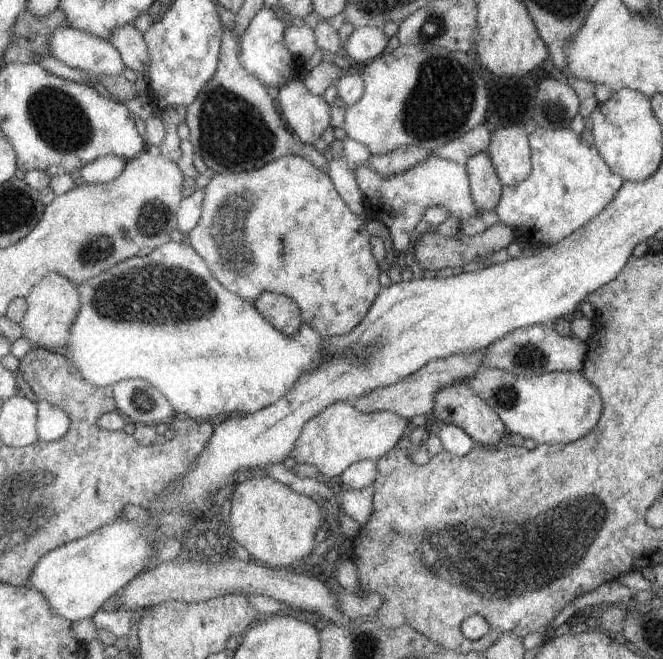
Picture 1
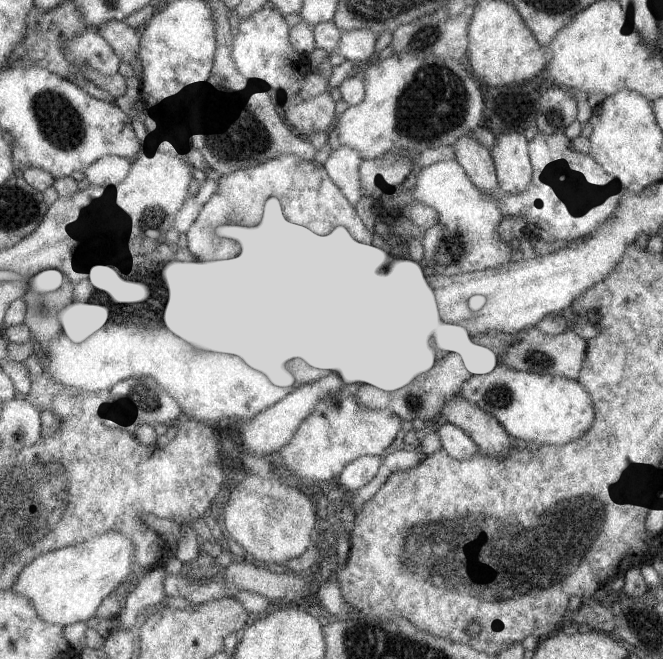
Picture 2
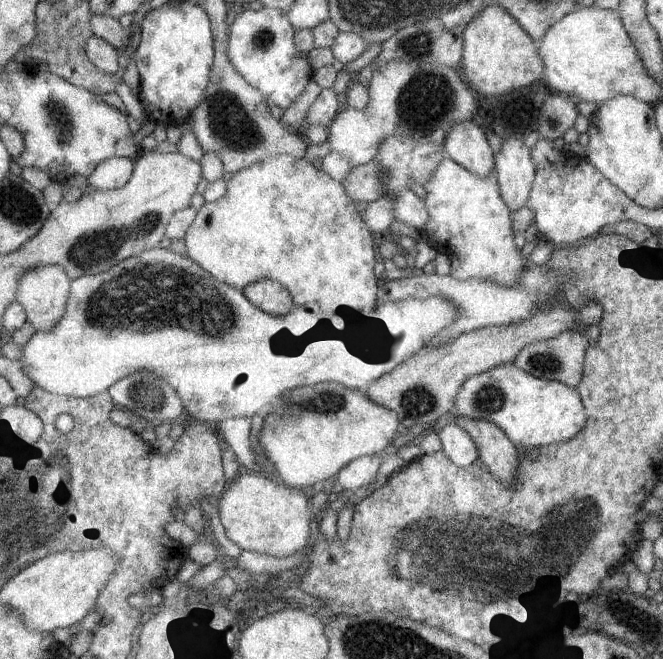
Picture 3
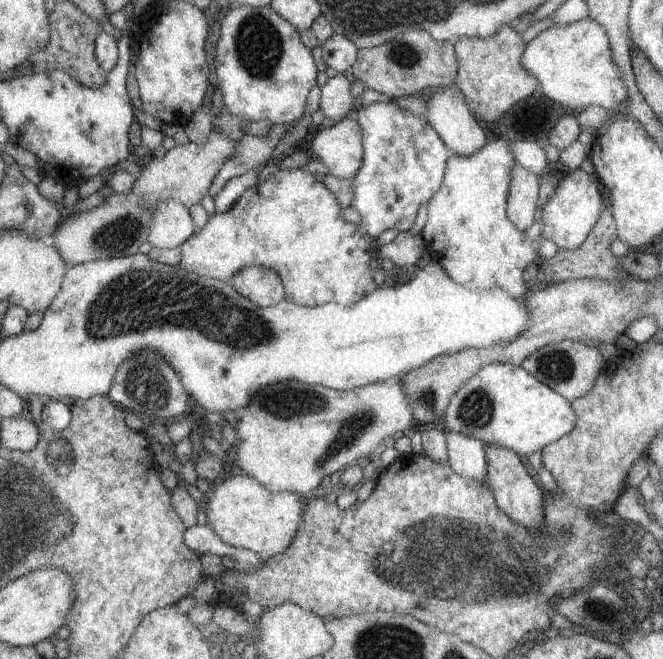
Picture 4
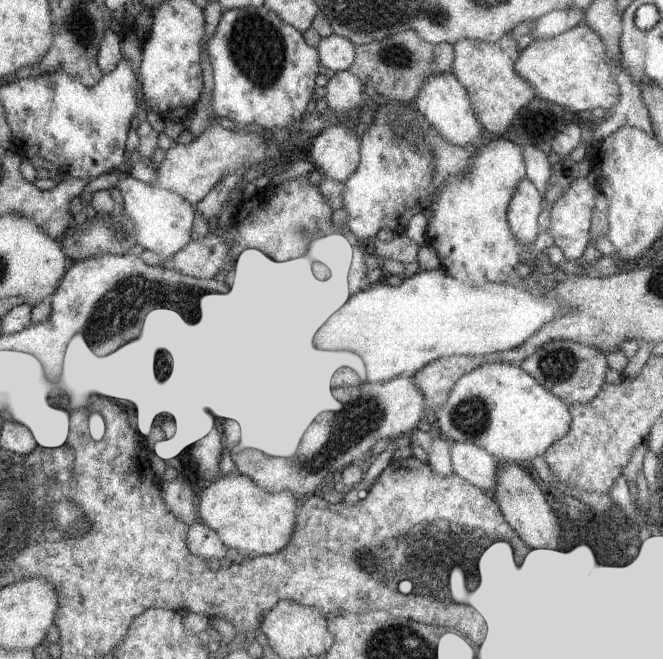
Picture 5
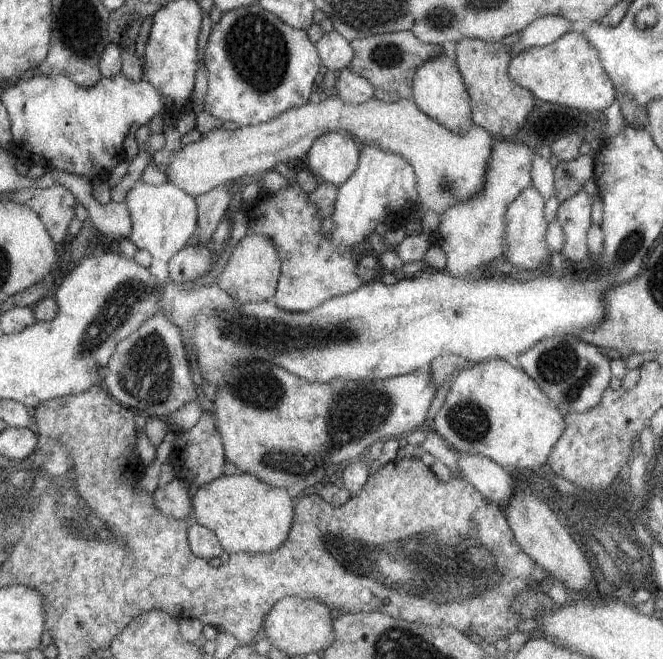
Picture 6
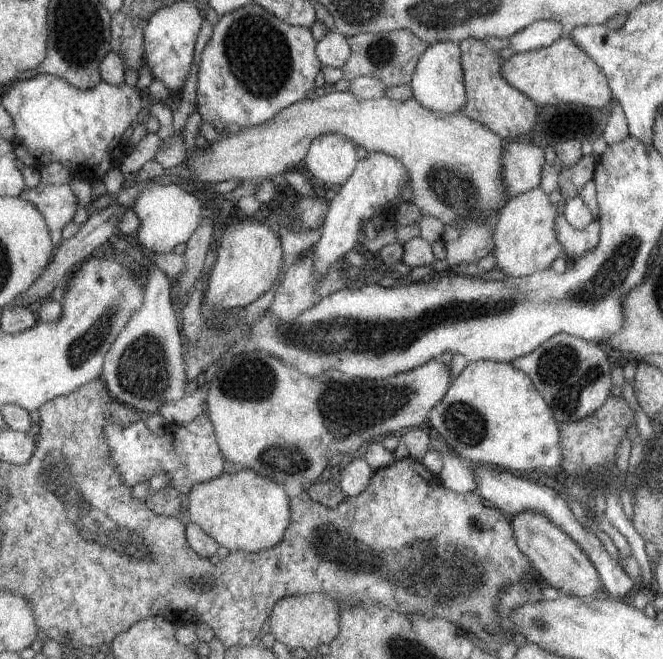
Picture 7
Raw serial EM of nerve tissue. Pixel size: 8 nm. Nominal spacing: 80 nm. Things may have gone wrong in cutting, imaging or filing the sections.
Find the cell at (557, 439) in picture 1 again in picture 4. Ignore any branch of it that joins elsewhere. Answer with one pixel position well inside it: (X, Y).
(502, 405)

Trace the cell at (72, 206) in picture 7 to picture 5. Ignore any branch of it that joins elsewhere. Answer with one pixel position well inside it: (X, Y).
(49, 209)

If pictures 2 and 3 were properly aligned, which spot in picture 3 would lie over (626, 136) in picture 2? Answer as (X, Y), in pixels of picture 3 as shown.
(626, 136)

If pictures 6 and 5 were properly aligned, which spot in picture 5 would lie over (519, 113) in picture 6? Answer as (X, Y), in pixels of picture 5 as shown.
(519, 113)

